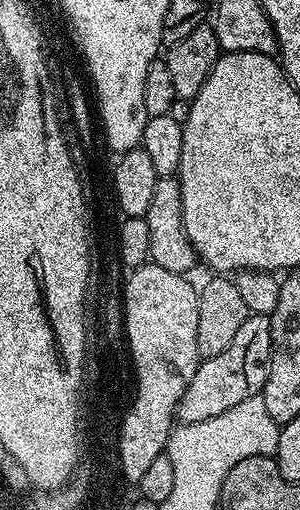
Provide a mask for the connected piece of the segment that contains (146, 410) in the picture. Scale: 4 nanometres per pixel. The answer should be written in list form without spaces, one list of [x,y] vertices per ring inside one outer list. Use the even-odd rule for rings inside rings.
[[[153,262],[141,264],[133,269],[126,280],[126,289],[122,292],[122,312],[126,328],[126,340],[133,361],[136,387],[117,429],[118,463],[121,475],[126,475],[130,482],[144,478],[144,470],[148,470],[158,456],[166,451],[166,443],[176,427],[176,413],[180,398],[184,398],[184,390],[192,382],[200,363],[196,346],[196,318],[198,317],[199,289],[189,284],[187,277],[180,272],[164,270],[164,266],[156,266]]]

